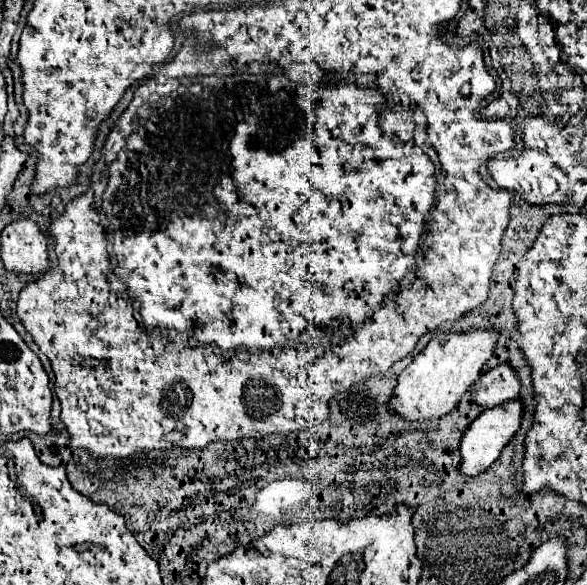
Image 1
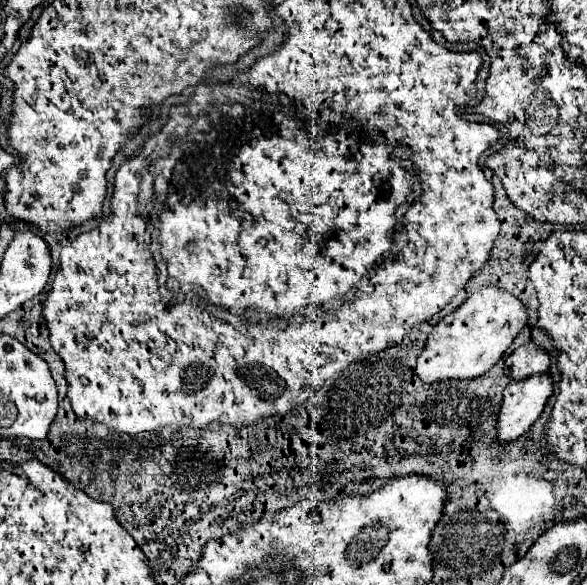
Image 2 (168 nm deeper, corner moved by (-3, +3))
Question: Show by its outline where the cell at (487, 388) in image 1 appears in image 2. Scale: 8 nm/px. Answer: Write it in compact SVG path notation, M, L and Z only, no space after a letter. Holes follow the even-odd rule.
M525 344L519 346L517 350L513 350L505 364L507 364L507 374L513 380L523 380L531 374L539 374L539 372L547 372L551 362L551 356L547 354L545 348L537 346L537 344Z

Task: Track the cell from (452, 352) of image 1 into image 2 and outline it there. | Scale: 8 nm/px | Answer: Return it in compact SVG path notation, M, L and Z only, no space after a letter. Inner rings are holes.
M483 286L455 312L447 314L429 334L423 354L417 358L417 374L425 384L447 378L473 380L501 360L527 322L527 306L499 286Z

